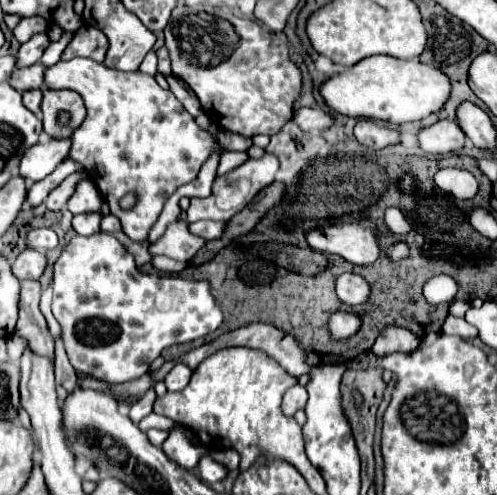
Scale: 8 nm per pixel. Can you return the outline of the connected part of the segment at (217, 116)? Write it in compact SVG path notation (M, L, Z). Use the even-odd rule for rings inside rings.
M197 4L177 6L165 28L165 46L169 48L173 74L183 78L201 100L201 108L221 128L251 138L255 134L277 134L293 116L293 106L301 96L303 74L289 58L287 40L269 32L253 20L243 20L223 10Z

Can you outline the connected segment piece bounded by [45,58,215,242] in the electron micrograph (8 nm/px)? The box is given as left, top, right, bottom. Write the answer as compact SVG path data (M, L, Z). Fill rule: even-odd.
M73 58L69 62L57 62L55 66L45 70L45 84L47 88L69 88L81 94L87 106L87 118L73 132L71 138L71 150L69 158L83 166L87 176L93 180L93 184L99 188L101 196L109 202L111 214L121 218L123 232L131 240L145 240L151 226L157 222L165 200L183 184L197 178L201 164L209 158L213 152L215 142L201 130L195 122L195 118L183 108L183 104L171 94L171 90L163 90L157 80L151 74L143 72L119 72L113 68L107 68L105 64L99 64L89 58ZM125 194L137 194L135 206L129 210L123 210L119 206L119 200Z

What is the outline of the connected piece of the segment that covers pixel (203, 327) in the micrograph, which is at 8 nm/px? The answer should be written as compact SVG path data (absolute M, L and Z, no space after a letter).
M107 232L75 236L57 258L53 282L53 314L61 326L71 366L111 384L123 384L141 378L149 370L151 362L163 352L163 348L201 338L217 330L223 322L223 312L215 302L207 280L141 274L133 256L119 244L115 236Z

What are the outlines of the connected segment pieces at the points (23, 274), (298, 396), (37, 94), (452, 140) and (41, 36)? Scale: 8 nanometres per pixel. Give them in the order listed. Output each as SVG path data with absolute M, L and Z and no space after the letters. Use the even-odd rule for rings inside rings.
M25 250L17 256L17 260L13 262L13 274L19 278L19 280L37 280L43 270L45 270L45 254L39 252L39 250Z
M301 384L291 386L285 392L285 396L283 396L283 406L281 406L283 414L293 416L299 408L305 408L305 402L307 402L307 390L305 390L305 386L301 386Z
M35 88L35 90L27 90L25 94L23 94L23 104L33 112L33 114L37 114L37 116L41 116L41 90L39 88Z
M439 120L419 132L419 146L425 154L453 154L465 146L465 132L455 120Z
M39 32L39 34L33 34L25 44L21 44L21 50L17 54L17 66L23 68L23 66L29 66L29 64L35 64L41 60L45 48L49 46L49 36L45 32Z

